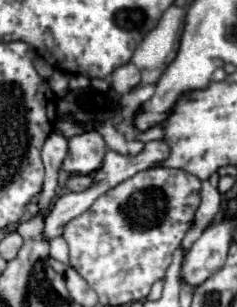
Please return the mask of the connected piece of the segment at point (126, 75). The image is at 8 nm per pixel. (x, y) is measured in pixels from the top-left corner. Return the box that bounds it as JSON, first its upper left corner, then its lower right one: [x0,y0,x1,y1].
[110,63,140,93]

